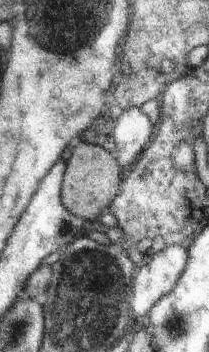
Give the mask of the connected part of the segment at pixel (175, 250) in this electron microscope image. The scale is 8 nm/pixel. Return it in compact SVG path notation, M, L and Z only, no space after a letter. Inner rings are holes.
M169 246L155 260L143 266L135 280L135 298L133 310L137 318L147 316L153 306L159 303L163 296L171 294L179 284L189 262L189 250L185 246Z

